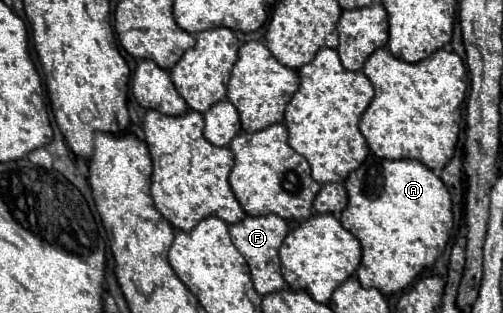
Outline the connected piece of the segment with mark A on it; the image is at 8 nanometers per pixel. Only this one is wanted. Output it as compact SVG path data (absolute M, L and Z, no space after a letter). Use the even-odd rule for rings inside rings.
M368 155L366 161L346 179L346 189L348 205L340 215L340 223L350 233L354 233L362 245L362 263L356 271L360 285L366 289L376 287L384 295L410 287L418 275L432 267L434 261L444 253L453 233L453 203L446 185L416 159L388 161L376 155Z

